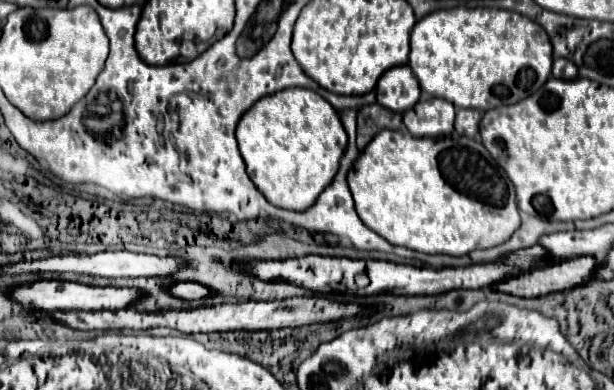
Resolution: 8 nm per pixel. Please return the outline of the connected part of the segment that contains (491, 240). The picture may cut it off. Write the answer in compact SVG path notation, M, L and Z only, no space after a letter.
M383 130L359 154L353 168L347 174L347 182L349 182L349 190L353 194L353 200L355 200L355 210L357 210L359 218L363 220L363 224L373 228L373 232L377 232L379 236L383 236L391 244L407 246L407 248L417 250L417 252L463 256L463 254L469 254L471 250L475 250L475 248L491 248L491 246L497 246L497 244L505 242L521 224L517 202L515 202L515 188L513 188L511 180L507 178L507 174L503 172L503 168L497 166L497 162L489 156L489 152L485 150L485 146L481 142L477 142L473 138L467 138L467 136L457 136L457 132L453 132L449 136L439 136L439 138L417 138L417 136L411 136L407 132L403 134L399 130Z

